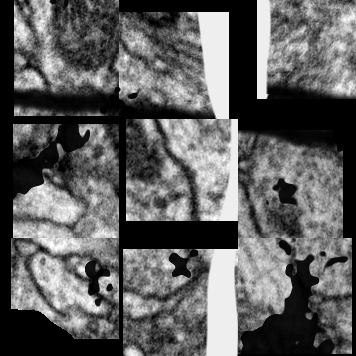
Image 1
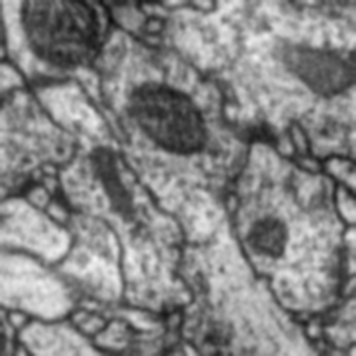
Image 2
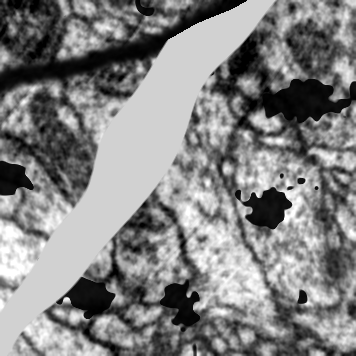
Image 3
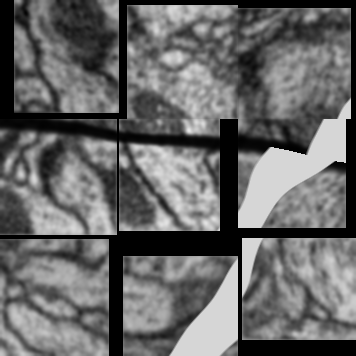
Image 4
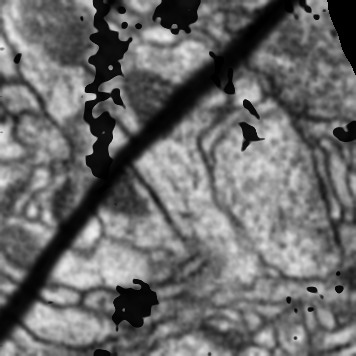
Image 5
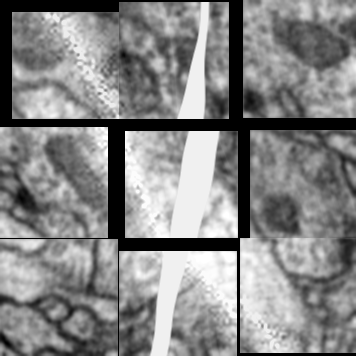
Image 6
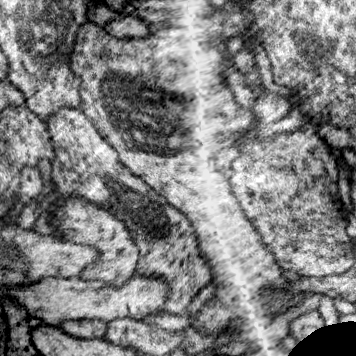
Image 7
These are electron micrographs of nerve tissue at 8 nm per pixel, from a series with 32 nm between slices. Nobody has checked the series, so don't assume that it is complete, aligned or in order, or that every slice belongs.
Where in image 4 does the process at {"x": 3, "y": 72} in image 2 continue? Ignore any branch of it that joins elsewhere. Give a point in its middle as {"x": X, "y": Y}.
{"x": 27, "y": 89}

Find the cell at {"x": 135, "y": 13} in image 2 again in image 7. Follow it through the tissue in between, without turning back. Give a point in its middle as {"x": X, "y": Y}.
{"x": 123, "y": 27}

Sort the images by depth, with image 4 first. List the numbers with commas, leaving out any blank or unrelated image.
4, 5, 7, 3, 1, 6, 2

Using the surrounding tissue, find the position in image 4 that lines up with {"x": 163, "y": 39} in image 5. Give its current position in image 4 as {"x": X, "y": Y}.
{"x": 172, "y": 63}

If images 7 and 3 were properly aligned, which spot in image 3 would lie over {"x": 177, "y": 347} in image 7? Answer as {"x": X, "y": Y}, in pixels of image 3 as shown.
{"x": 160, "y": 333}

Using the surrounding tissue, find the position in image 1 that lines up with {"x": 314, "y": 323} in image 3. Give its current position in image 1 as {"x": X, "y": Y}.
{"x": 329, "y": 310}

